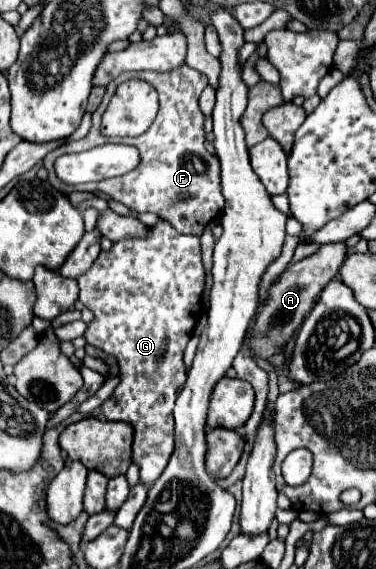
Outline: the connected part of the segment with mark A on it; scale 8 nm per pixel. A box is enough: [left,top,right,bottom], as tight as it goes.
[248,241,348,359]

